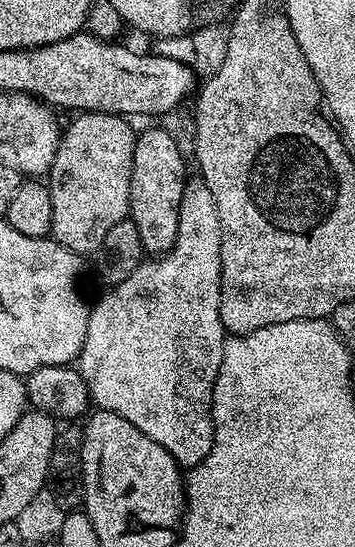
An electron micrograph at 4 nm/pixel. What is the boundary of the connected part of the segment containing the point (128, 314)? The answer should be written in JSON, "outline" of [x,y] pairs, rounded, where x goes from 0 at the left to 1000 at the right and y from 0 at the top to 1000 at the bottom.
{"outline":[[[535,324],[524,329],[518,356],[507,360],[507,411],[496,419],[496,433],[485,455],[462,466],[442,468],[431,477],[403,477],[372,499],[372,506],[349,506],[321,525],[307,527],[299,541],[254,561],[254,578],[248,580],[248,609],[237,616],[231,644],[220,647],[214,669],[228,678],[237,697],[248,704],[256,739],[273,750],[313,751],[349,770],[372,770],[394,792],[428,799],[439,814],[462,814],[473,828],[499,843],[501,852],[515,857],[532,857],[563,850],[575,835],[603,812],[603,764],[597,762],[597,718],[608,704],[608,689],[620,675],[620,660],[631,645],[631,631],[642,618],[642,607],[625,598],[620,587],[620,543],[625,541],[625,479],[620,463],[625,461],[625,413],[620,411],[620,389],[608,389],[608,367],[597,367],[597,346],[580,342],[580,333],[566,324]]]}

